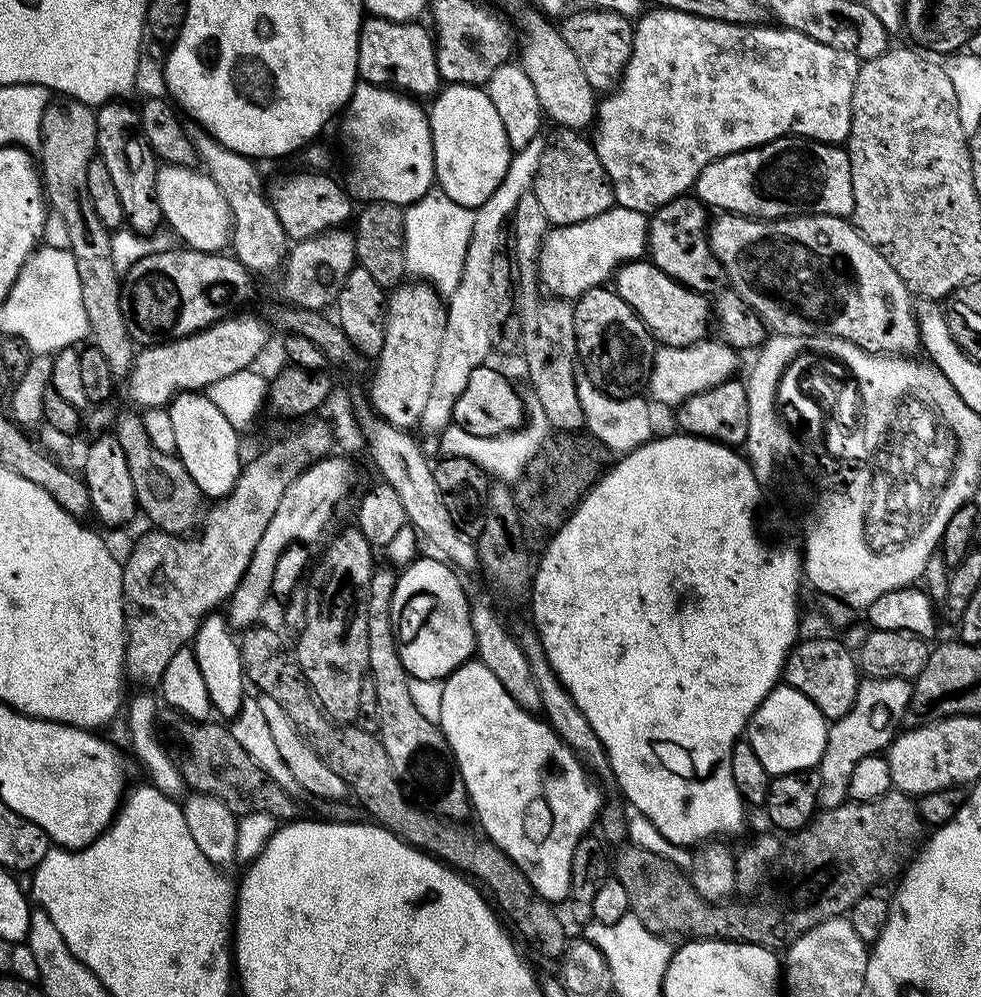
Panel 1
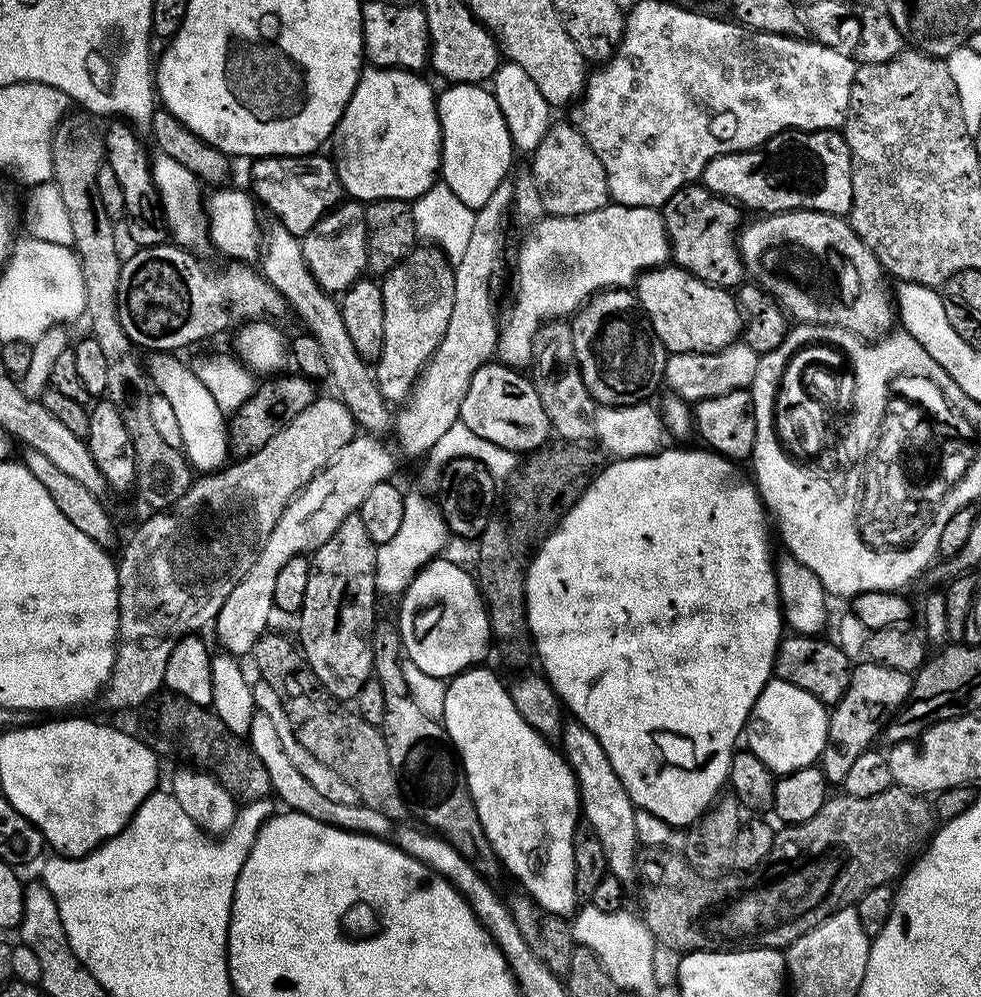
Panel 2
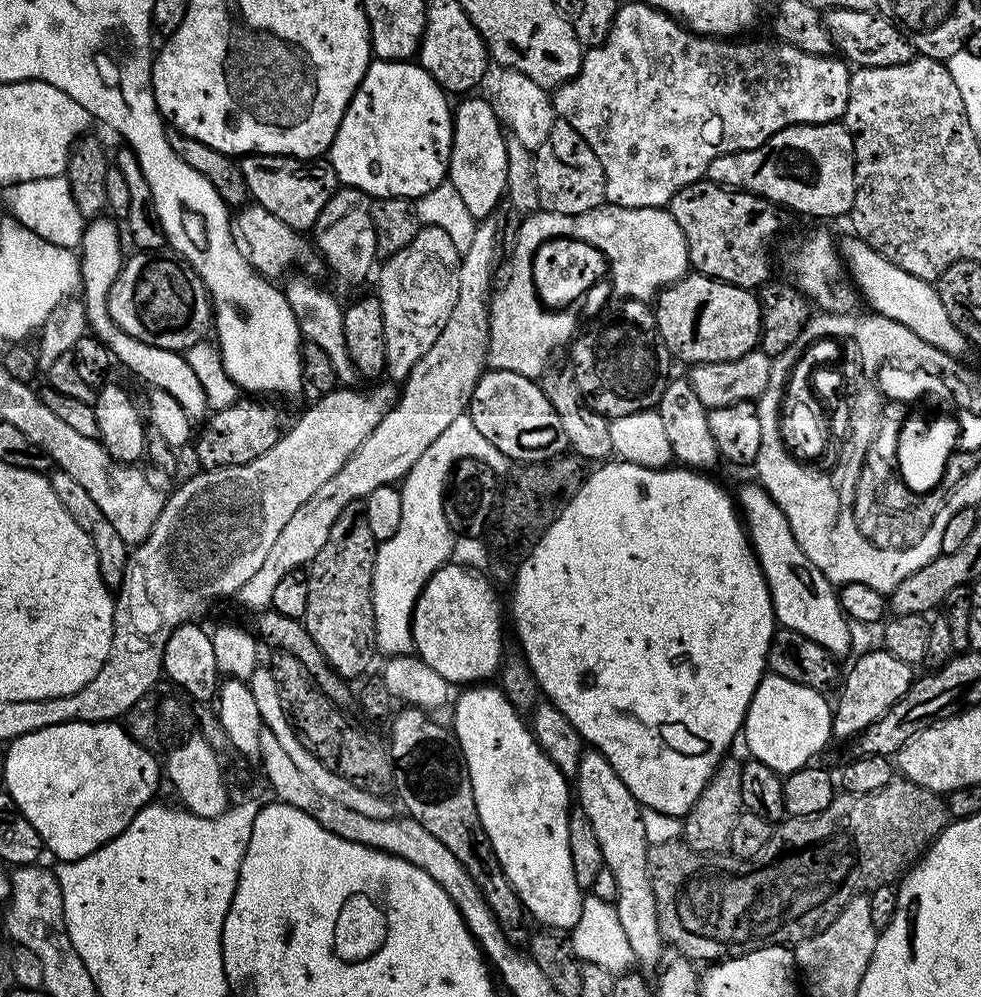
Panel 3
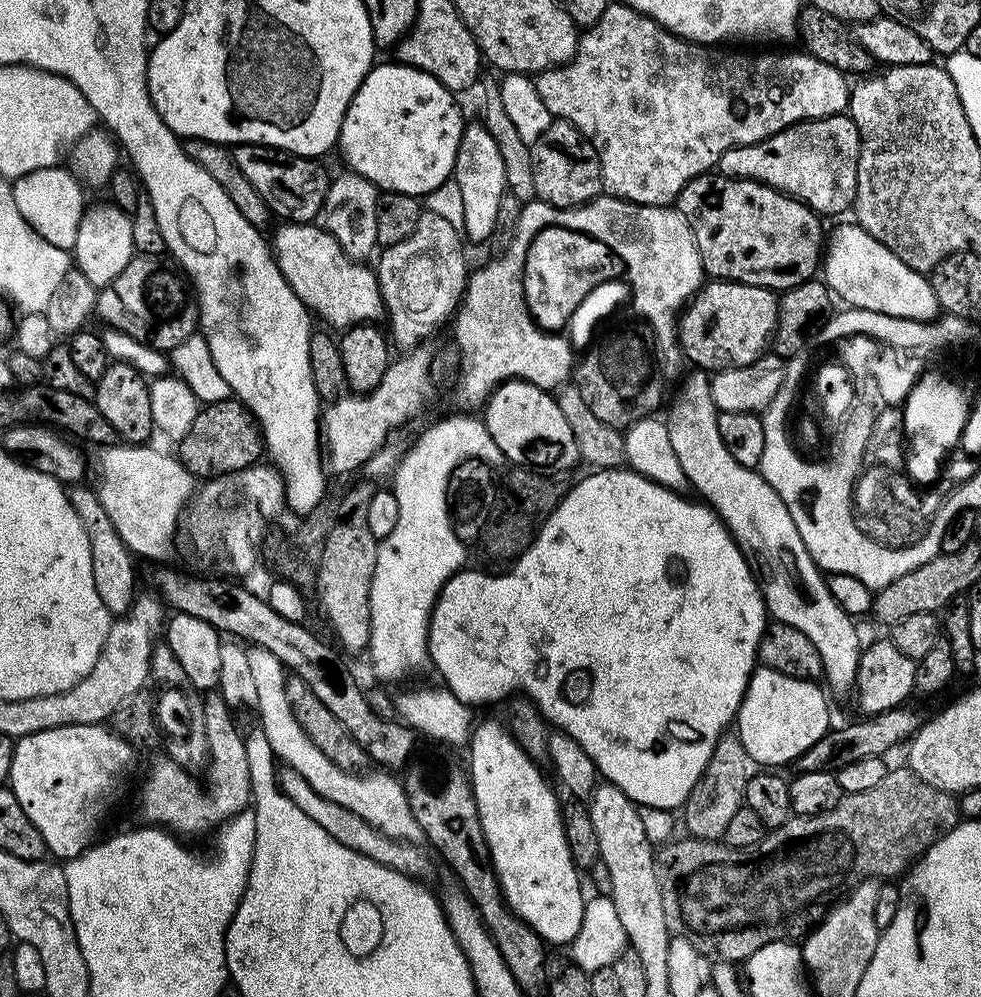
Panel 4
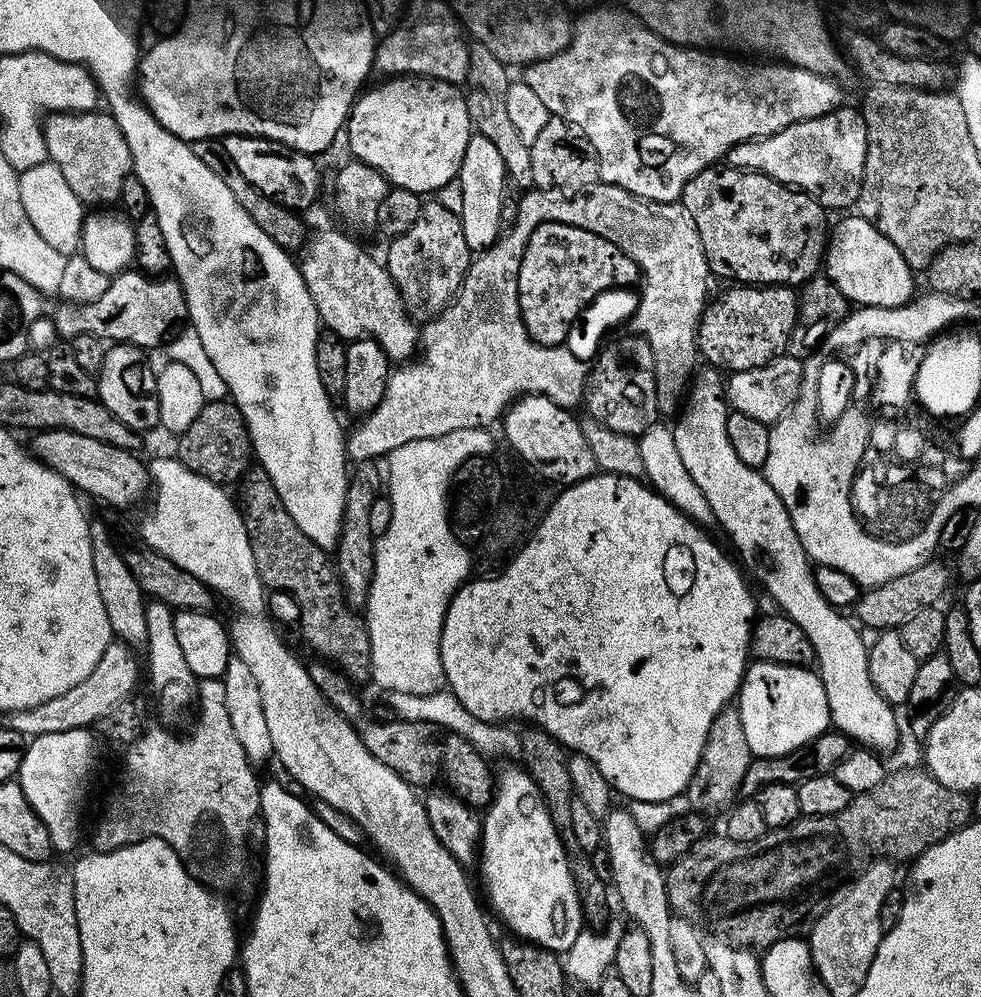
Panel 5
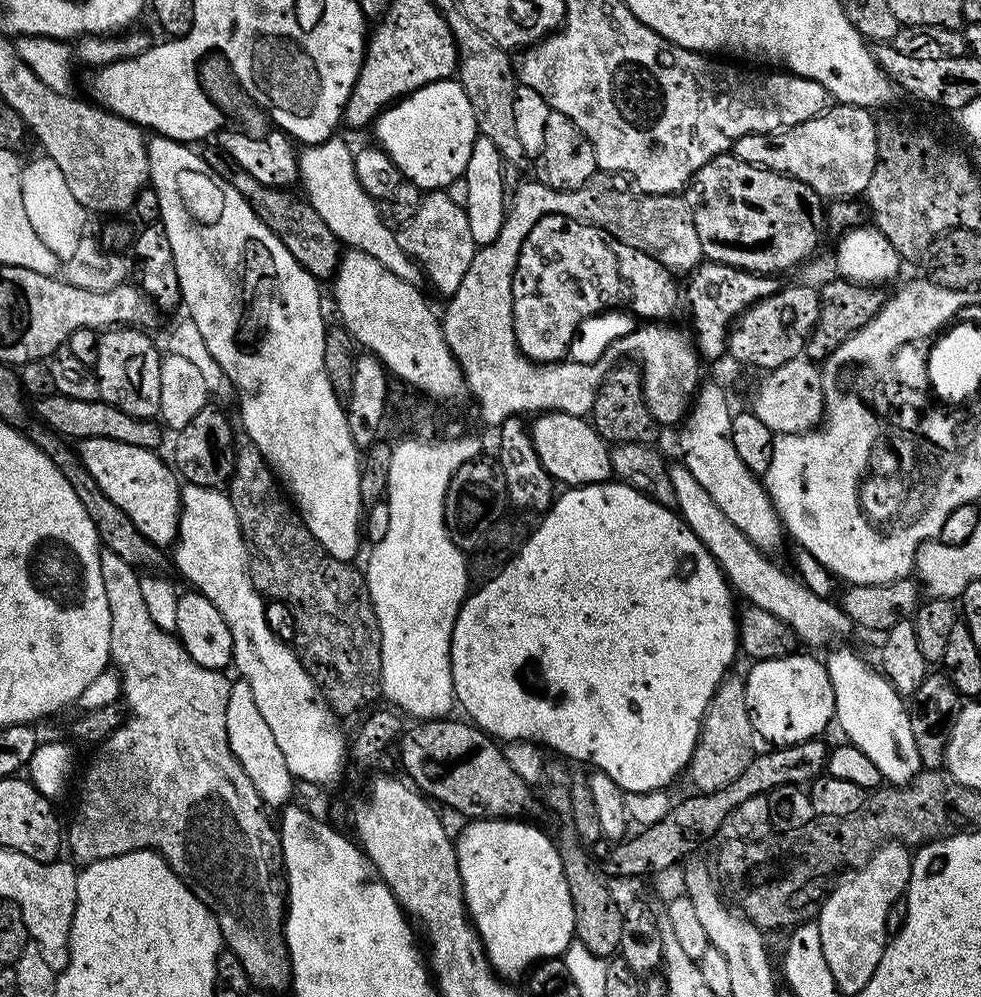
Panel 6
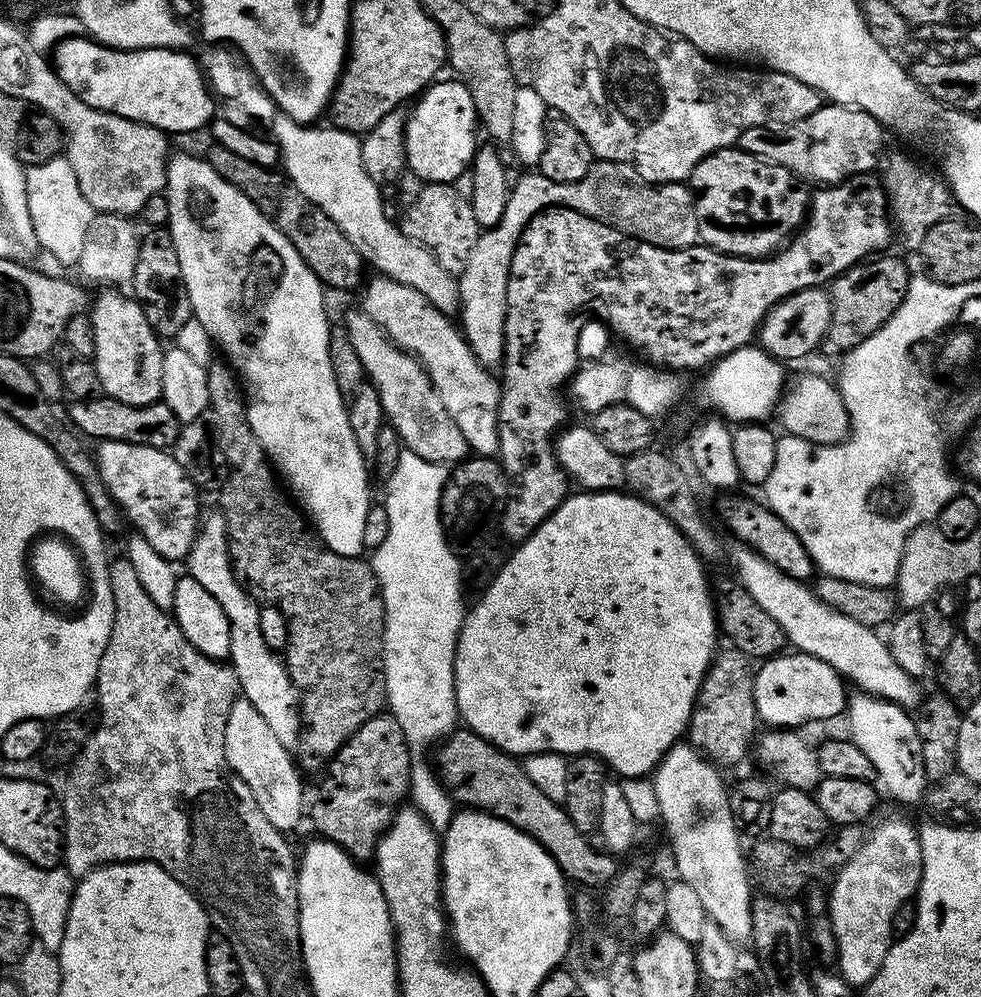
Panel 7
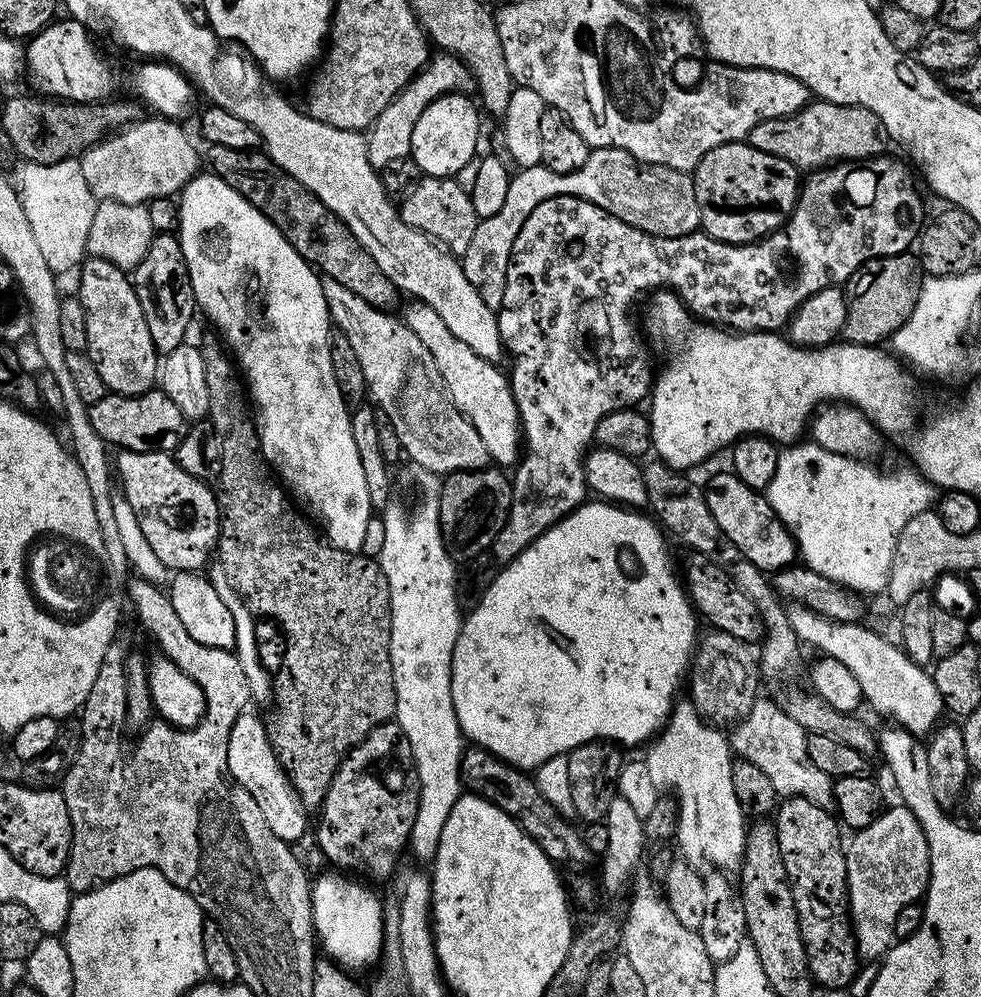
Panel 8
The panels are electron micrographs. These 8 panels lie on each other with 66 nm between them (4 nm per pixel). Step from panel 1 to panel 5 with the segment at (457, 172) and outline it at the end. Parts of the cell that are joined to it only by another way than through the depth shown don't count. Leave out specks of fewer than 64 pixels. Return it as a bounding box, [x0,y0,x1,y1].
[458,134,506,254]

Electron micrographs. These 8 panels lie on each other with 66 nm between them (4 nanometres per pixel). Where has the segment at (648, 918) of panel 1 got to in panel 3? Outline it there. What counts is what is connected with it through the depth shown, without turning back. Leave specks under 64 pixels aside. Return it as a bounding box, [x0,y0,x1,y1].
[648,778,950,962]

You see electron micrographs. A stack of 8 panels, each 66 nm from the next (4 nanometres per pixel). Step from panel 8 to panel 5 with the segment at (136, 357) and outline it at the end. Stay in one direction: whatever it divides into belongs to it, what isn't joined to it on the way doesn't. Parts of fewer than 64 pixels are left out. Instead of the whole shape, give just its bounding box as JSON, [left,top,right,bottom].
[98,342,160,434]

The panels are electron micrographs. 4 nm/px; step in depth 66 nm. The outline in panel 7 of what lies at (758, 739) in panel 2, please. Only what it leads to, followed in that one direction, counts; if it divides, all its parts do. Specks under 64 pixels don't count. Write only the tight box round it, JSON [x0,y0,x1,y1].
[754,651,850,730]

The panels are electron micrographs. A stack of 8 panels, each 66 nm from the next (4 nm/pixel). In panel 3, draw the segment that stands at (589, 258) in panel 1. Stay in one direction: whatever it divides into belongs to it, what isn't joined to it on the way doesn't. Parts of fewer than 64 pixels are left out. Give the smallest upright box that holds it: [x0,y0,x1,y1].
[487,202,689,377]

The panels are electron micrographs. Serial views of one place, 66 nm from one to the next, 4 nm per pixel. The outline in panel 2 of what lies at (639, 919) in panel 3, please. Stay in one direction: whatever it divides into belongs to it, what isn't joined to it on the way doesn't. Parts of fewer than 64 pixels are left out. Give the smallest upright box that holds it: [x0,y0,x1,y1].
[562,718,641,886]

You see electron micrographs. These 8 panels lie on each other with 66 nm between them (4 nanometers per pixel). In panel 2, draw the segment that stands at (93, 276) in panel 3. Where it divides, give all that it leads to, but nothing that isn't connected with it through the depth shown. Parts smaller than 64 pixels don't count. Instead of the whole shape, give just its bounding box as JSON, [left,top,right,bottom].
[148,353,230,474]

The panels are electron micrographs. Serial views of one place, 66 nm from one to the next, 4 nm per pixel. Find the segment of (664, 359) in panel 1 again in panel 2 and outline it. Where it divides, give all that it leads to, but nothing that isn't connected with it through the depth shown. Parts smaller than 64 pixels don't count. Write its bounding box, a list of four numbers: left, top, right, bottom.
[664,342,761,402]

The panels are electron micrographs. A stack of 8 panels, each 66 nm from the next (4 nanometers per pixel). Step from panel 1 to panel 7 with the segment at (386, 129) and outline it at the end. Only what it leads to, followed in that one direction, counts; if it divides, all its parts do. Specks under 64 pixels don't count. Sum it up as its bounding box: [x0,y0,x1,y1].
[404,78,478,184]

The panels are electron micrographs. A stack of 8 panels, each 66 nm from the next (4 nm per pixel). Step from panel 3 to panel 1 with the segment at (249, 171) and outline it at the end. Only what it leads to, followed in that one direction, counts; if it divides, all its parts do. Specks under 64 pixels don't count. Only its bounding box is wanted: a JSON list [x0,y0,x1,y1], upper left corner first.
[266,170,354,242]

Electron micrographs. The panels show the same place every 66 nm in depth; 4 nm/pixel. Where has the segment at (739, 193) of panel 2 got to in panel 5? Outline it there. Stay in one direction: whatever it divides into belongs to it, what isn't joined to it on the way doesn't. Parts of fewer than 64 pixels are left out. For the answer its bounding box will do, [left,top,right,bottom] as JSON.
[726,106,866,210]

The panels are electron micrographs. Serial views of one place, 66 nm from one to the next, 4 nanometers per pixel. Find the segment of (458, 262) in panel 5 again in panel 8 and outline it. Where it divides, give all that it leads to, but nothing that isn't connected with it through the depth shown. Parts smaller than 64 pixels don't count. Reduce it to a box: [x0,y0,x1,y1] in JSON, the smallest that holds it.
[398,176,478,258]

